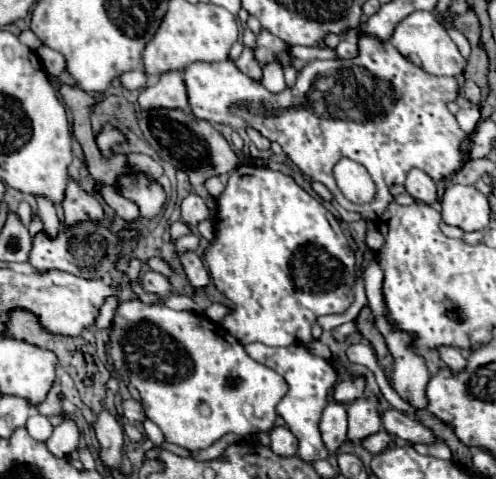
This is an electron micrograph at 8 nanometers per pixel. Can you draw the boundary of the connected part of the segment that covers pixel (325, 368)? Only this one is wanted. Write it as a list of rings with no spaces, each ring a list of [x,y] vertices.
[[[292,343],[288,347],[268,347],[268,345],[264,345],[264,365],[274,369],[276,373],[280,373],[290,387],[278,403],[276,412],[284,419],[288,429],[298,439],[298,457],[304,459],[306,463],[310,463],[314,459],[328,459],[328,451],[326,451],[324,443],[320,439],[318,423],[320,423],[322,411],[328,403],[328,393],[338,383],[338,373],[330,365],[330,361],[314,355],[302,343]]]

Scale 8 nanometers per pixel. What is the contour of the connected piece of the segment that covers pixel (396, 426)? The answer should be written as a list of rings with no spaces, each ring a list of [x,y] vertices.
[[[396,409],[380,411],[380,419],[382,419],[382,427],[390,435],[396,435],[408,443],[430,443],[432,441],[432,433],[428,427],[424,427],[422,423],[414,421],[412,417]]]

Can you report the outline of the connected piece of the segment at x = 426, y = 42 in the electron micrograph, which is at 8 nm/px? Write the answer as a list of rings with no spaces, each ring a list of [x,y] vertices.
[[[414,11],[408,17],[404,17],[392,37],[390,43],[410,61],[416,63],[418,67],[422,67],[424,71],[432,73],[432,75],[458,75],[464,71],[464,57],[460,55],[456,43],[448,37],[446,29],[436,21],[434,13],[430,11]]]

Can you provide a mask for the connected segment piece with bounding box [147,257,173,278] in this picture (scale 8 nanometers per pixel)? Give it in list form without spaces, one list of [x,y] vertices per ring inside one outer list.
[[[159,257],[151,258],[147,261],[147,264],[153,271],[159,272],[168,278],[173,275],[173,270],[170,265]]]

